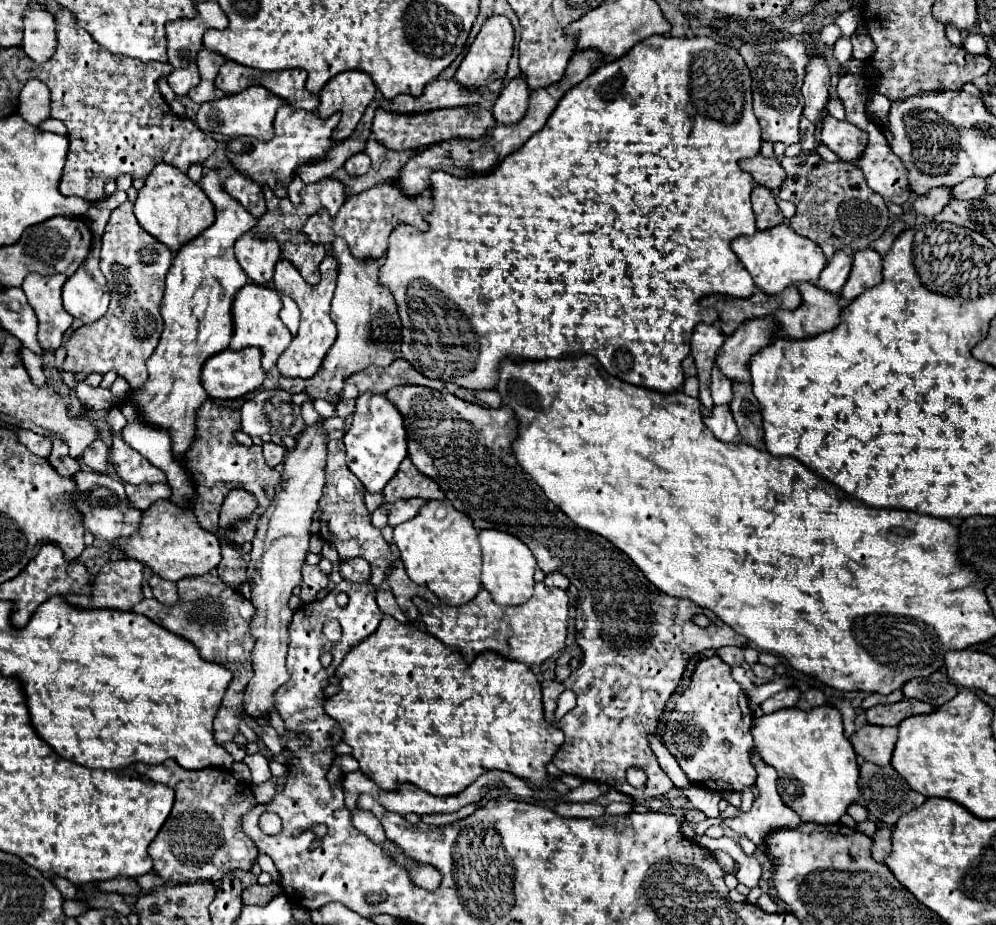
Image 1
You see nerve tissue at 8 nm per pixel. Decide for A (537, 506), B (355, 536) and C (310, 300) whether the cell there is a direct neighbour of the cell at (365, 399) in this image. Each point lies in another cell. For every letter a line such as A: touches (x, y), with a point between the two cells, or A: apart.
A: touches (403, 422)
B: touches (349, 468)
C: apart

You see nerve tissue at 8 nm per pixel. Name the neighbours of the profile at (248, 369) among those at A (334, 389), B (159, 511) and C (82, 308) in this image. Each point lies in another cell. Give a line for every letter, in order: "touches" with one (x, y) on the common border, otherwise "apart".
A: apart
B: apart
C: apart

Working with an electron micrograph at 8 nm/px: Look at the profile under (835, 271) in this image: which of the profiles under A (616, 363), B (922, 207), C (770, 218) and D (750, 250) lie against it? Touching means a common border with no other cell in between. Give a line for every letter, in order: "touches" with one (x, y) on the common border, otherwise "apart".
A: apart
B: apart
C: apart
D: touches (820, 272)

